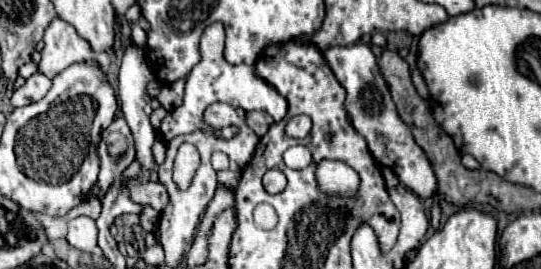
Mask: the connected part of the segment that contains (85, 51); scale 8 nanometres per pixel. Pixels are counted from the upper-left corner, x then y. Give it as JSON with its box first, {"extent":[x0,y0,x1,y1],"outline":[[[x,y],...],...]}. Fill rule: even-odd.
{"extent":[38,16,122,78],"outline":[[[56,16],[44,32],[44,44],[46,46],[42,50],[38,72],[48,78],[54,78],[76,62],[96,62],[102,68],[108,68],[118,58],[118,50],[122,48],[122,32],[120,24],[116,22],[116,36],[112,48],[104,52],[94,52],[92,46],[84,38],[80,38],[78,32],[66,20]]]}

